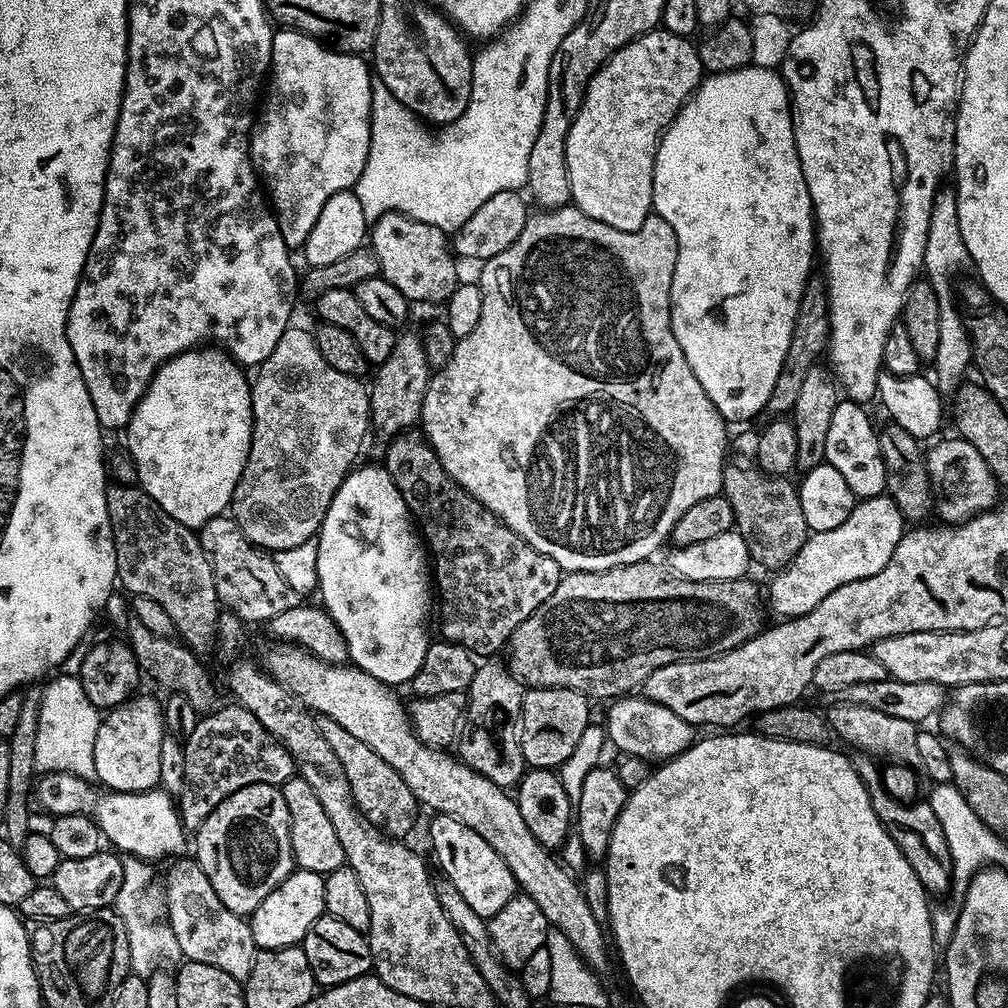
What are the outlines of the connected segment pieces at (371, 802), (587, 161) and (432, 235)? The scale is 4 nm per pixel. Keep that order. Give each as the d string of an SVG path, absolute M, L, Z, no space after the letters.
M316 716L318 730L322 730L322 738L326 738L326 743L330 745L330 750L338 754L338 762L342 762L342 770L346 770L346 782L350 782L350 794L352 803L358 806L358 810L364 817L374 825L378 831L383 832L389 838L404 838L404 835L416 824L416 808L418 801L414 794L410 794L410 786L402 782L398 770L390 766L366 742L354 738L354 734L349 734L334 718L329 716Z
M653 30L640 36L636 40L630 41L622 50L618 50L609 58L605 64L601 64L599 70L592 75L592 80L588 84L588 89L584 92L584 101L570 126L570 134L566 138L566 174L570 178L571 203L582 214L590 214L598 222L606 222L606 226L614 226L614 230L626 230L636 232L642 222L653 211L652 191L654 190L654 166L656 165L656 148L660 145L660 137L671 126L672 119L680 112L680 108L688 101L688 97L695 92L702 79L702 69L700 66L700 54L697 45L691 39L670 34L663 30Z
M387 212L379 216L371 225L370 250L378 258L380 275L386 278L386 282L390 282L390 286L398 286L398 290L402 290L402 294L410 302L421 300L424 304L443 305L451 298L458 283L456 277L458 260L450 247L449 237L438 226L412 220L409 216L403 216L401 212Z

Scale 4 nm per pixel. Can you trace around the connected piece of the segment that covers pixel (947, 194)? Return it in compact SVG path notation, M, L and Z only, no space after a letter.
M941 185L936 189L934 202L931 206L930 226L927 230L926 250L924 251L923 271L938 294L939 326L941 333L938 338L938 354L934 361L936 376L934 383L942 396L955 395L963 383L963 374L972 361L972 341L967 323L963 322L956 310L954 288L952 292L952 276L962 263L967 263L968 251L962 242L961 226L958 225L956 186Z

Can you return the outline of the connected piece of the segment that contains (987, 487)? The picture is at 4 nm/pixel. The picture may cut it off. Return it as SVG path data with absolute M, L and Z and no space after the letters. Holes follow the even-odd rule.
M959 438L940 440L926 452L928 477L932 483L934 512L941 516L945 525L964 524L979 512L987 512L995 508L1002 489L996 483L996 475L986 466L986 458L970 446L970 442ZM997 495L997 496L996 496Z

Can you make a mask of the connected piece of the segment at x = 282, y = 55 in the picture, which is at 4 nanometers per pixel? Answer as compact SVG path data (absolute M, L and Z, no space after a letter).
M281 27L279 30L273 31L272 66L270 79L266 84L266 99L259 109L254 131L248 142L248 155L252 157L252 167L256 169L259 179L270 197L270 204L275 211L276 221L278 222L278 230L290 250L303 249L306 238L310 238L310 230L314 230L314 222L318 222L318 214L322 214L322 206L326 206L326 202L330 197L339 192L355 189L358 178L366 166L366 158L370 150L373 79L374 76L370 71L369 61L363 55L339 51L335 47L317 40L315 36L307 36L305 32L297 32L294 28Z

